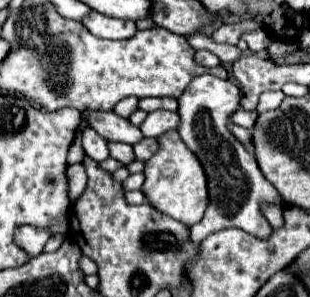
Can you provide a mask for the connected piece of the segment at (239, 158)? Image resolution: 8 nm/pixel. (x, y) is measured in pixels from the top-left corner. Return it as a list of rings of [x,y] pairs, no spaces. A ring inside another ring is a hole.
[[[204,74],[188,84],[178,104],[178,134],[200,160],[208,180],[208,208],[202,222],[190,228],[190,240],[200,244],[208,234],[224,228],[240,228],[256,238],[266,240],[272,234],[272,226],[260,206],[284,206],[284,202],[278,190],[274,190],[274,186],[260,172],[254,154],[250,154],[230,132],[230,116],[240,110],[240,90],[230,80]]]

